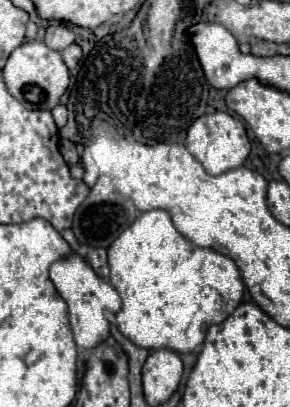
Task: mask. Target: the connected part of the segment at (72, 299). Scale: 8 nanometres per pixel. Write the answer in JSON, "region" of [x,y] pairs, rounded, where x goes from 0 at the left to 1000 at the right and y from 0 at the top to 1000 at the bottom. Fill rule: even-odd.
{"region":[[[245,624],[224,639],[176,649],[169,678],[176,678],[197,717],[217,727],[217,737],[238,752],[238,791],[245,791],[245,811],[259,826],[259,845],[300,880],[307,870],[321,870],[321,860],[348,840],[362,840],[376,830],[383,811],[376,811],[376,781],[362,781],[362,757],[369,757],[369,767],[403,771],[417,762],[417,732],[397,717],[397,708],[376,703],[362,688],[348,688],[272,624]]]}

